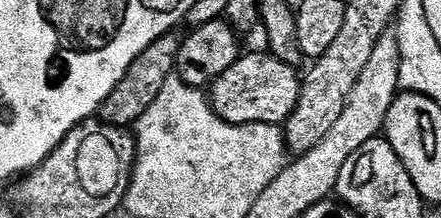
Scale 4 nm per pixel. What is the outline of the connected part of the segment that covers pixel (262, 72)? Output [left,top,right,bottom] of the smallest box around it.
[209,52,300,126]

